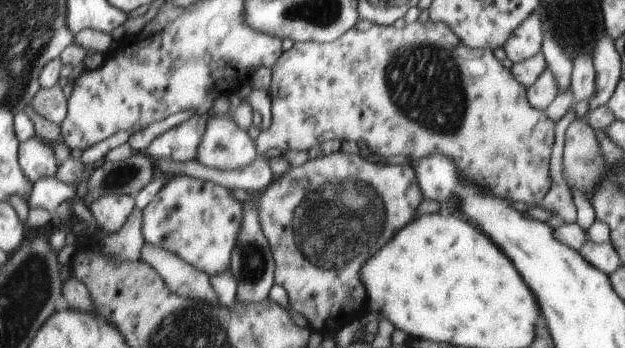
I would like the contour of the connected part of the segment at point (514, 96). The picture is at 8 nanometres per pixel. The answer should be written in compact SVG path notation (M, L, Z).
M362 20L333 42L295 43L292 48L286 50L277 64L274 64L272 72L270 89L272 121L267 130L262 131L258 139L254 140L258 156L264 156L272 148L281 151L302 151L302 136L304 136L304 150L312 148L312 146L316 146L316 128L318 128L318 142L332 140L332 134L340 141L348 141L348 138L354 142L362 140L367 142L369 150L376 155L396 156L401 154L402 156L410 156L414 160L426 158L430 154L450 156L450 160L454 160L454 164L462 164L462 172L466 172L466 176L470 176L470 180L478 180L478 184L482 184L482 188L490 188L490 192L494 192L494 188L496 188L496 196L508 198L510 201L516 200L516 202L524 202L524 204L538 207L542 203L542 198L549 195L550 172L548 172L548 168L551 168L550 154L553 154L555 122L548 120L544 111L533 108L529 104L529 100L526 100L524 85L521 85L516 78L512 78L511 70L506 70L494 58L492 51L470 49L462 45L457 34L446 24L430 20L426 24L420 24L416 21L413 24L407 24L404 28L396 28L394 25L384 27L371 21Z

